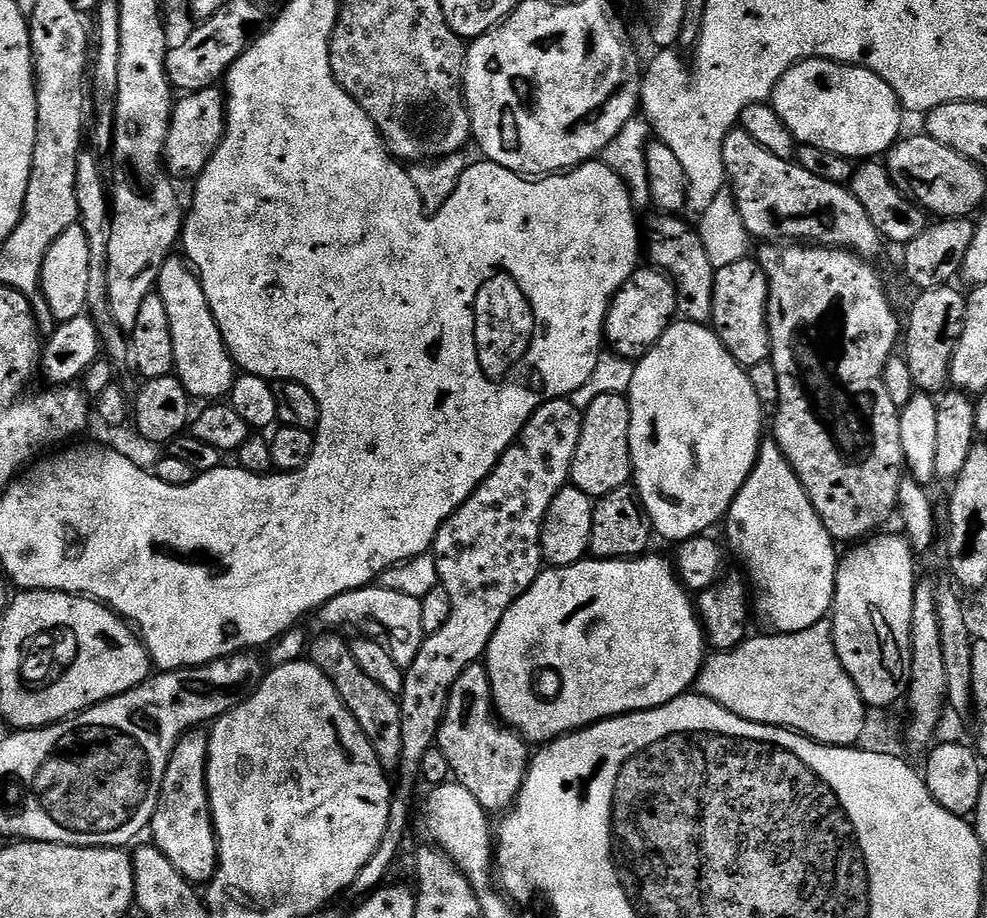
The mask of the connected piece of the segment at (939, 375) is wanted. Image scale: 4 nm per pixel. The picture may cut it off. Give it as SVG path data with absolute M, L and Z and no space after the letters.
M945 286L921 291L917 295L920 297L912 304L908 320L906 316L902 355L910 366L910 378L914 378L917 389L929 394L943 393L949 387L950 362L954 358L958 338L962 338L968 302L965 293L955 292L954 289L955 287Z

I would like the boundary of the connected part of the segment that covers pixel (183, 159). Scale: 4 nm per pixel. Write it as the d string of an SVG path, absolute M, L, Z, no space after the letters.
M216 86L181 95L173 103L172 117L168 123L168 133L162 157L164 171L172 177L173 181L194 182L199 178L204 167L210 162L214 150L218 150L218 146L222 142L225 119L226 96Z

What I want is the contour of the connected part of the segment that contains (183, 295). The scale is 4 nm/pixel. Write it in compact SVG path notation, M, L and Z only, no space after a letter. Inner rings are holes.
M173 254L156 279L155 295L162 298L166 315L170 318L170 338L174 338L174 375L184 383L189 397L196 396L200 402L216 402L227 397L232 390L232 381L238 372L234 361L224 345L218 322L206 302L206 294L195 271L179 255Z

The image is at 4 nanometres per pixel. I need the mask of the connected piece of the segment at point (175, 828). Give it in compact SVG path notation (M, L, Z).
M204 730L186 732L180 737L164 771L158 806L150 825L151 843L174 862L174 870L193 886L207 885L216 873L218 858L216 831L208 801L208 779L204 773L208 768L208 738L209 733Z

